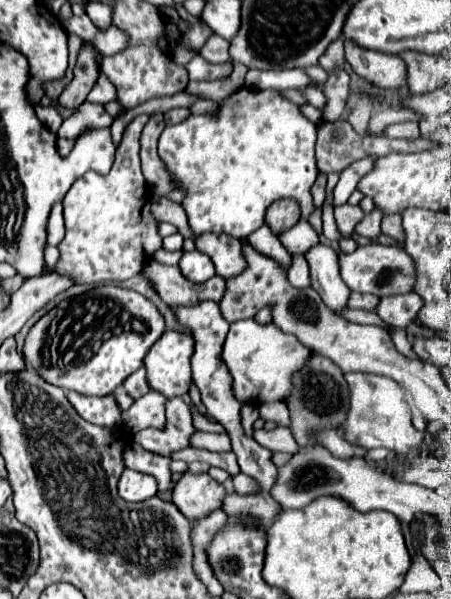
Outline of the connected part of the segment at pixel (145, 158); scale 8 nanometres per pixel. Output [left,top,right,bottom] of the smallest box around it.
[141,114,173,196]

